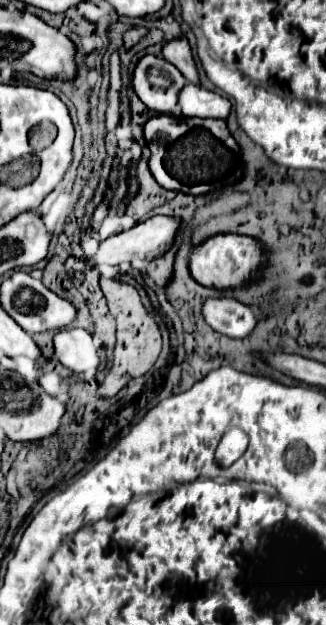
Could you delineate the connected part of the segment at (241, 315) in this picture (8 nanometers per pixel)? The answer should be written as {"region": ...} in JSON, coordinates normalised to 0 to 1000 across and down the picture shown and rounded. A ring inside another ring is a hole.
{"region":[[[706,474],[632,477],[620,486],[620,506],[650,528],[706,541],[748,541],[785,522],[779,499]]]}

